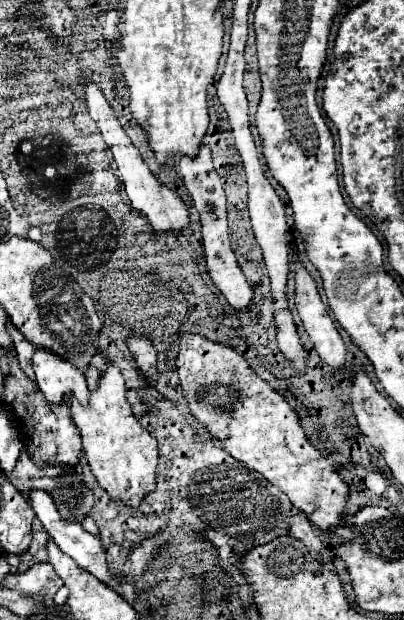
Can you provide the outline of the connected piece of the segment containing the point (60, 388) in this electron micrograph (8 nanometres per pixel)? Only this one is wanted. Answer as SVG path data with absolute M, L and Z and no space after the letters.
M36 348L32 366L36 384L40 386L48 402L62 402L70 396L78 398L82 404L88 402L90 390L86 386L84 372L66 358L58 358L58 354L52 354L52 350Z

